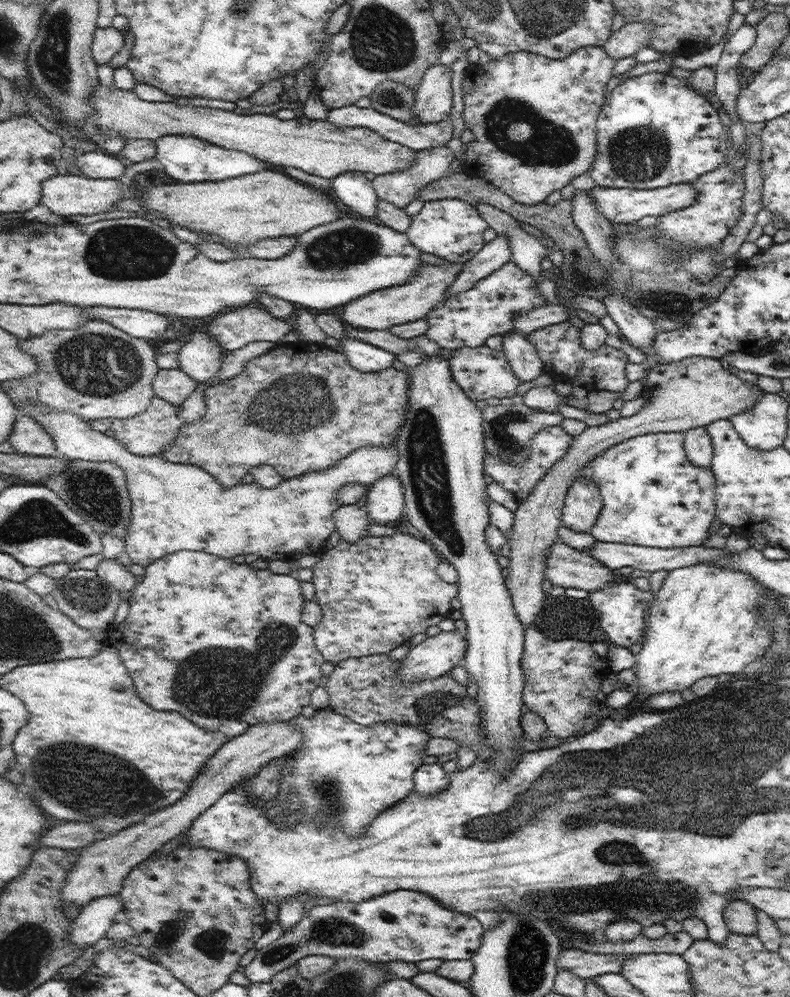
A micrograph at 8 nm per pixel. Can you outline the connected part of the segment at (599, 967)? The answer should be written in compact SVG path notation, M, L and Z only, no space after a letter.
M579 948L563 950L557 958L557 968L565 968L579 976L581 980L591 980L601 974L619 974L621 964L625 962L627 956L617 956L617 954L593 954L593 952L583 952Z

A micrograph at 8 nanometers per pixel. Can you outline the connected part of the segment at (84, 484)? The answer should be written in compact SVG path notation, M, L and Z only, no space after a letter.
M71 460L69 468L57 476L51 476L45 482L49 488L59 492L63 500L81 516L85 516L87 522L95 526L95 530L103 534L113 534L121 540L125 540L131 534L133 524L133 512L135 504L129 490L129 478L125 468L121 468L115 462L89 462L89 460Z

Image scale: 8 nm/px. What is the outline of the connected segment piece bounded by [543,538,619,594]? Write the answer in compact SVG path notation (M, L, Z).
M555 540L545 556L543 578L547 584L561 588L579 588L587 594L617 584L617 572L601 564L589 554L583 554L563 540Z

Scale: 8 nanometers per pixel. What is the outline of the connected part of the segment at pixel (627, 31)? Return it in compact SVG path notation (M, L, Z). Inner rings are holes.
M643 22L625 24L617 32L613 32L601 48L613 60L619 60L625 56L635 56L637 50L643 50L649 44L651 30L653 30L651 22L649 24L643 24Z

